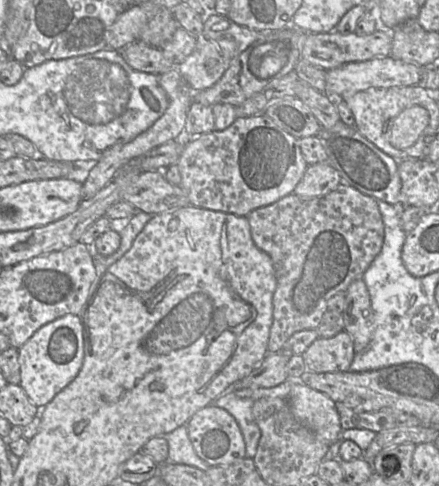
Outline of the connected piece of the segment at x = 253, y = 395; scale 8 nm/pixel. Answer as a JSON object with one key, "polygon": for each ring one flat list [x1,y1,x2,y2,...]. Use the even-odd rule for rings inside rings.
{"polygon":[[287,379,270,388,232,388,214,401,213,405,226,410,238,423,245,441,245,457,254,458,261,436,261,431,252,414,253,404,265,397,288,400,291,386,296,381,300,380]]}

